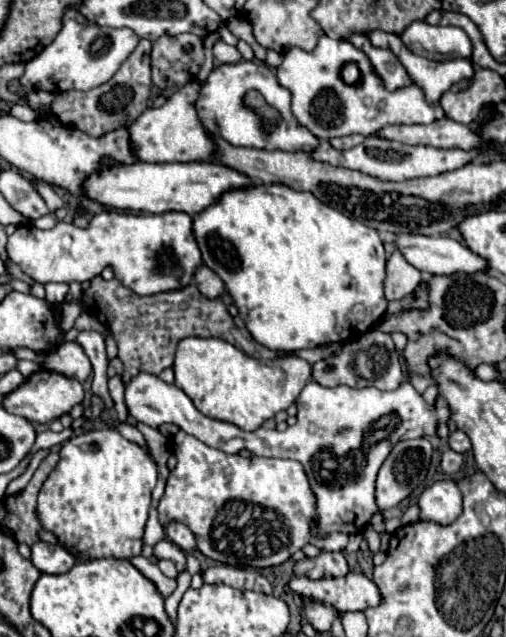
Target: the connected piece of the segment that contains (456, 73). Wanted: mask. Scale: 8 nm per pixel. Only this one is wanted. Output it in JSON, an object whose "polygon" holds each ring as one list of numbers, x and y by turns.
{"polygon":[[381,30,369,32,369,38,371,38,373,46,387,48,387,50,395,52,395,56,399,56,399,62,403,64,403,68,407,68,407,74,411,76,413,84,423,88,427,102,431,102,431,104,439,102,439,96,443,96,443,92,447,92,455,82,473,76,471,60,457,58,457,60,433,62,433,60,413,54,399,40,397,34,387,34]]}

